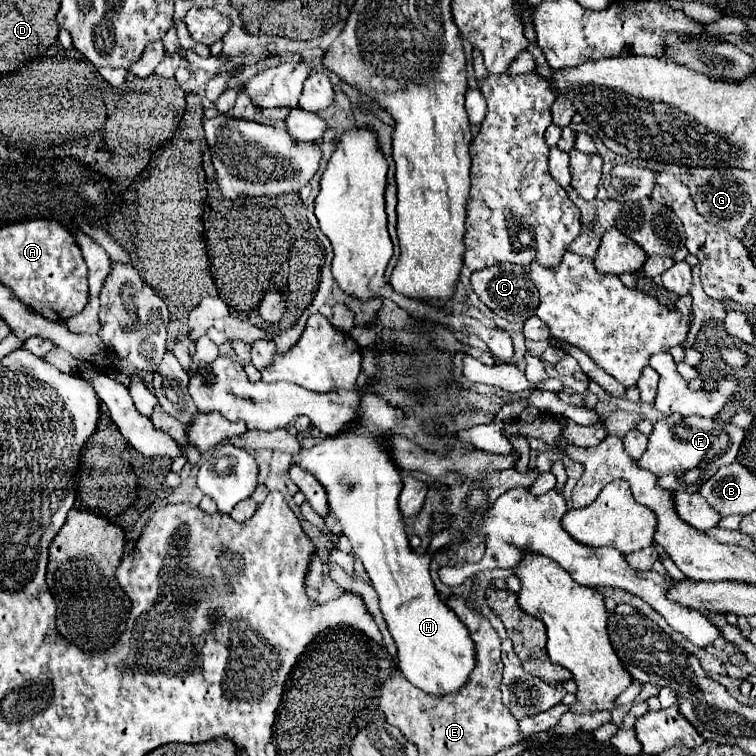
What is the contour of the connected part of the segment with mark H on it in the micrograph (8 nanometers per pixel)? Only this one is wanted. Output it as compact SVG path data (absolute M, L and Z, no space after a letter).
M366 393L358 411L358 427L340 437L326 439L314 449L300 449L292 463L324 483L332 515L342 523L342 533L350 539L354 555L364 563L380 597L380 611L398 645L400 671L422 691L446 695L458 691L472 673L476 663L474 645L470 643L468 629L438 597L428 573L430 557L416 555L404 531L398 509L402 477L400 469L392 465L388 451L384 451L382 439L384 433L396 429L402 417L402 409L390 407L374 393Z

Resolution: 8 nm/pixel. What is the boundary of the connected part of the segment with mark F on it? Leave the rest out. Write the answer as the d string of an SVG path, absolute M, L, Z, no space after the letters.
M670 415L662 421L658 421L654 425L654 431L648 439L648 449L642 455L642 459L638 459L636 463L640 463L640 467L656 473L658 477L658 485L670 491L692 491L696 493L700 489L698 483L694 485L686 485L680 481L680 477L694 469L694 467L706 467L706 471L702 473L700 481L704 483L704 479L708 481L722 465L730 465L736 461L736 455L740 451L740 445L744 441L744 429L732 425L732 423L724 423L718 419L702 419L702 417L682 417L682 415Z

